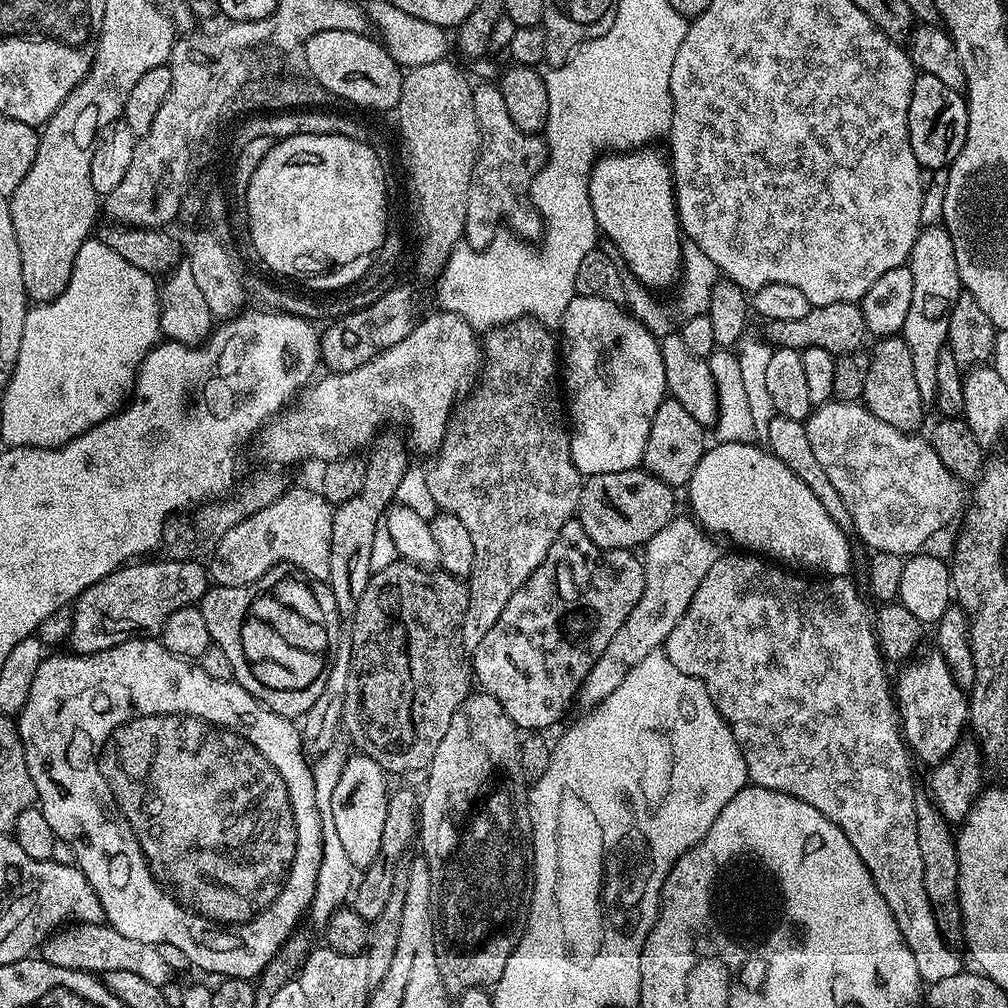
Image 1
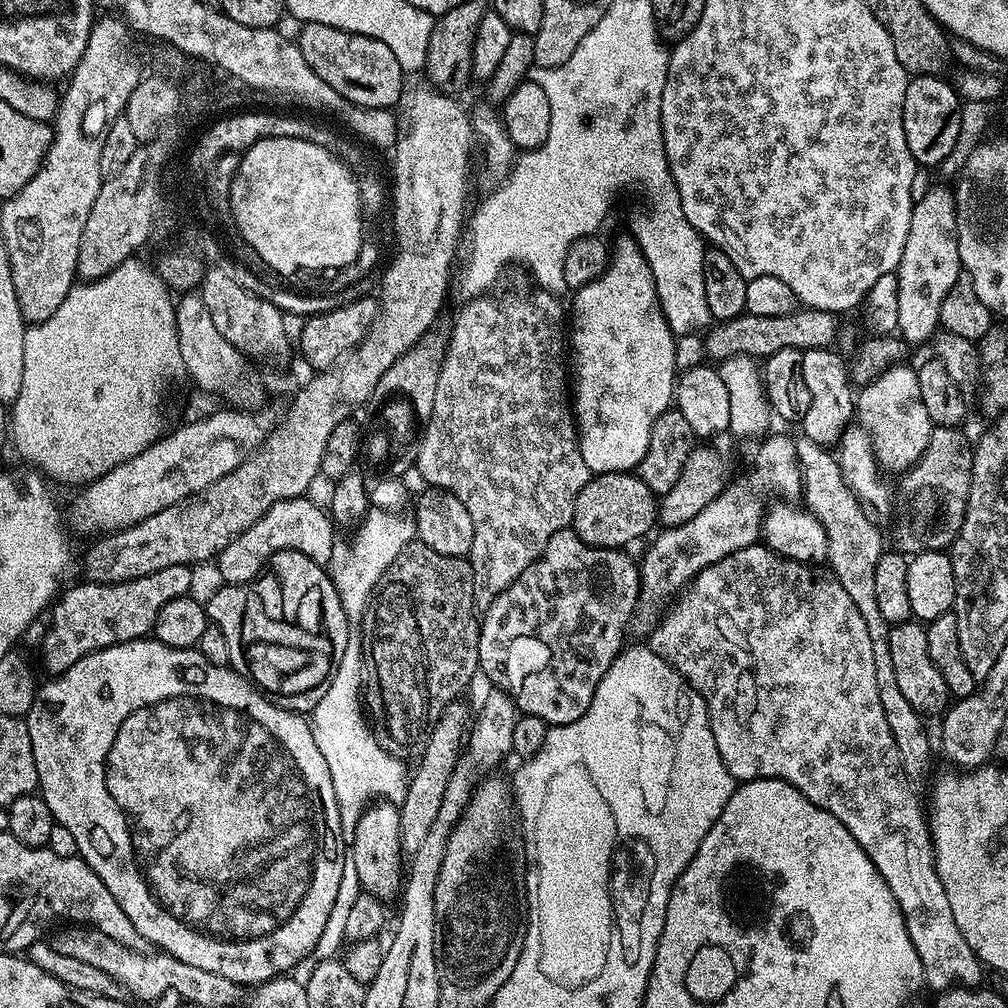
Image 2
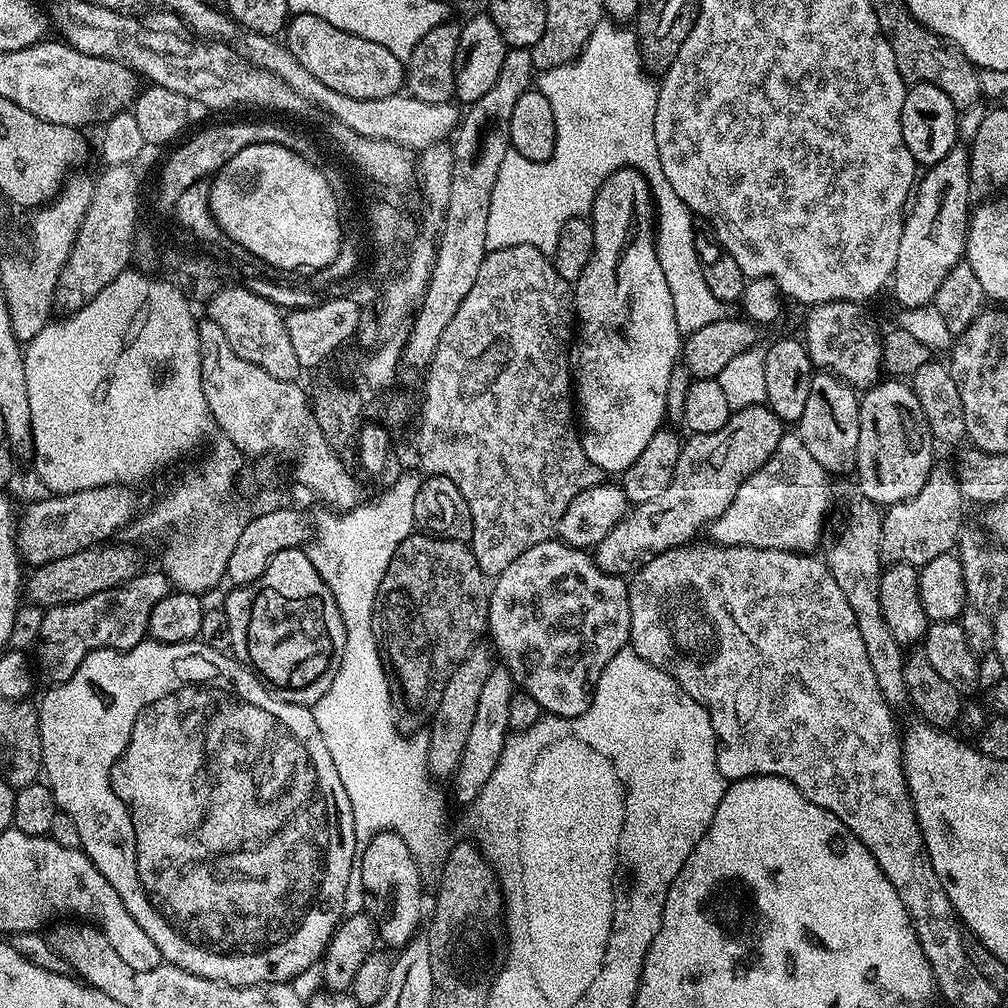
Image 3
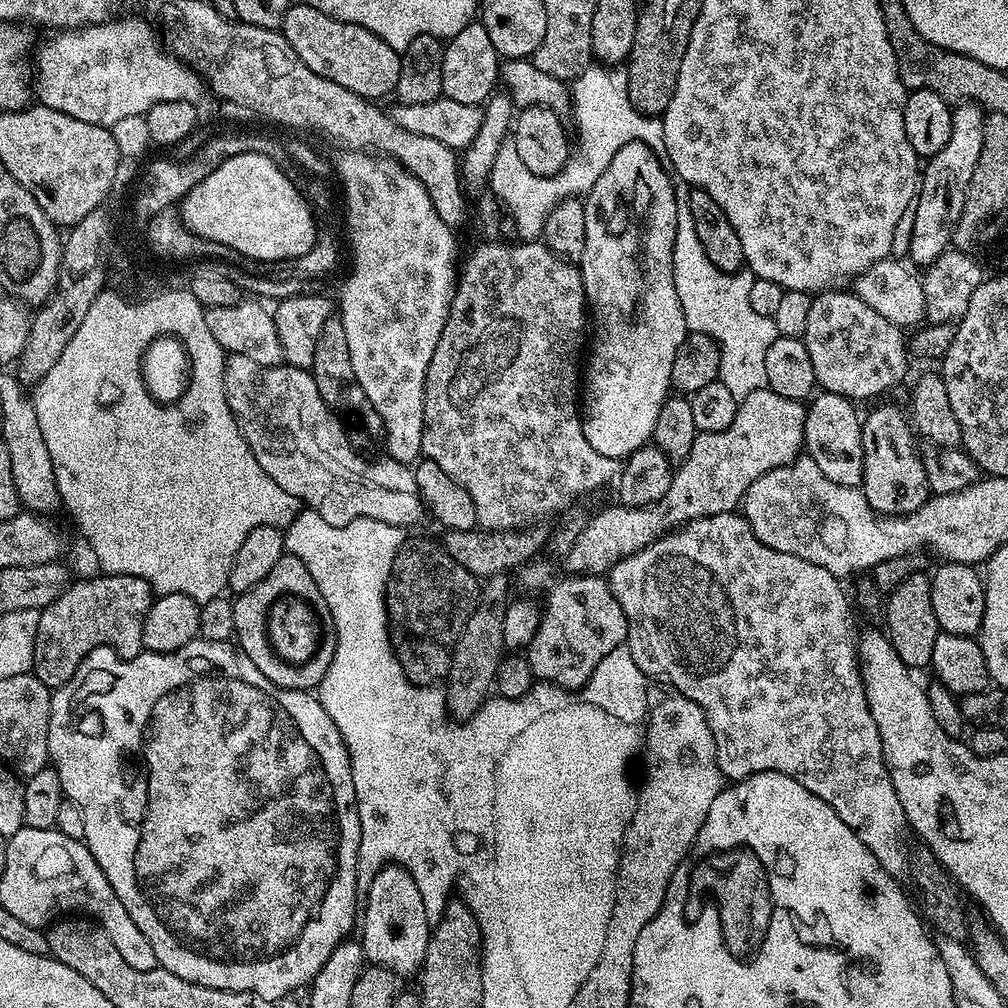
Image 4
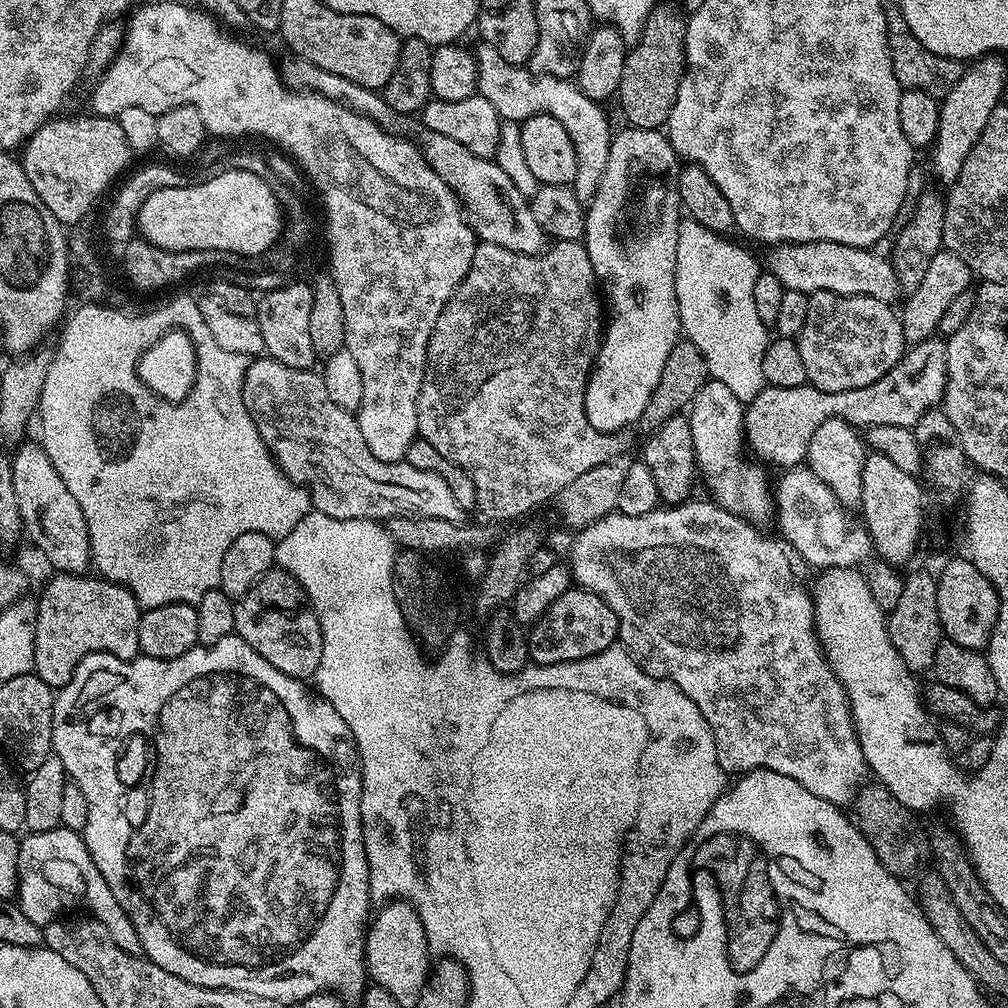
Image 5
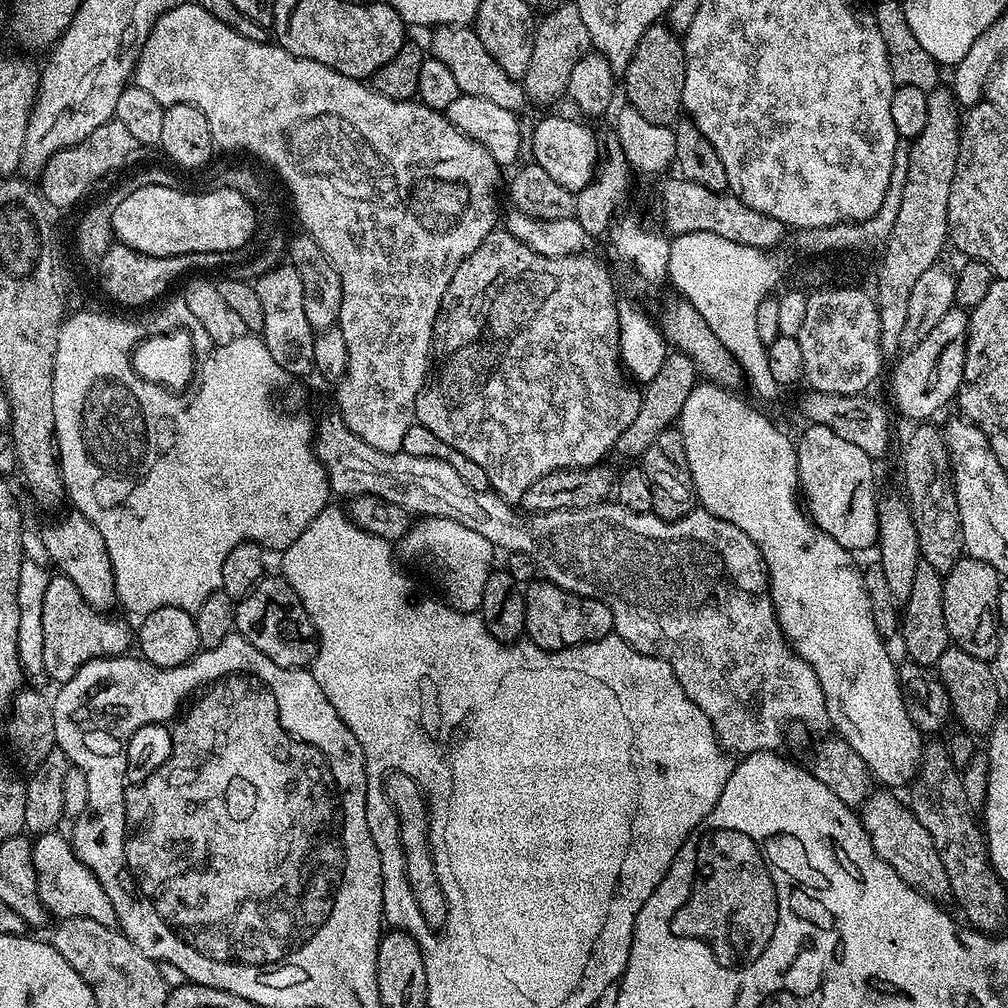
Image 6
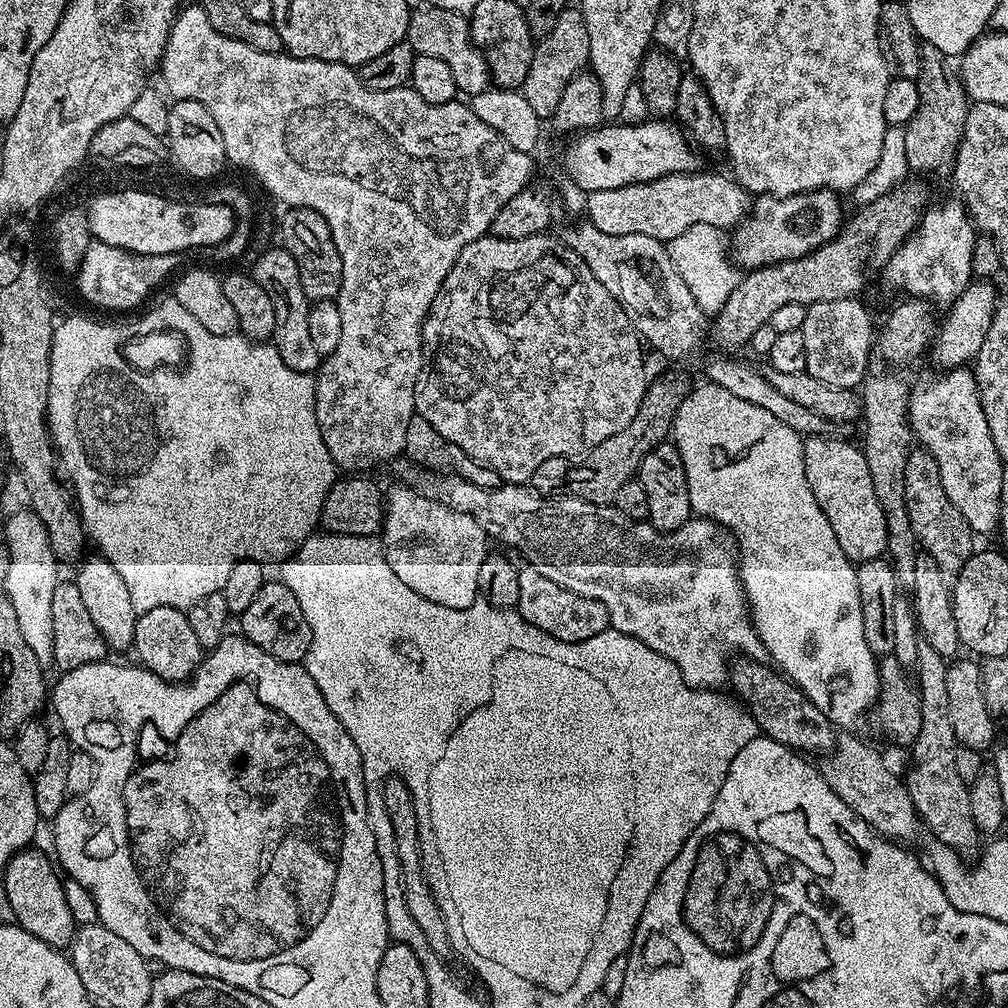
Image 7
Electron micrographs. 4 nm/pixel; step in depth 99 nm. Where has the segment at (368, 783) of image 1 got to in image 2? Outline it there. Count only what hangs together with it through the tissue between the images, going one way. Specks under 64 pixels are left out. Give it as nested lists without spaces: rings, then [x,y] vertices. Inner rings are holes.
[[[392,802],[377,803],[377,808],[373,806],[365,807],[360,813],[359,820],[356,821],[356,827],[351,833],[353,844],[350,844],[350,868],[354,871],[354,878],[361,886],[363,891],[368,892],[374,898],[390,902],[397,897],[402,888],[402,864],[400,868],[400,858],[402,851],[400,846],[400,814],[397,805]]]

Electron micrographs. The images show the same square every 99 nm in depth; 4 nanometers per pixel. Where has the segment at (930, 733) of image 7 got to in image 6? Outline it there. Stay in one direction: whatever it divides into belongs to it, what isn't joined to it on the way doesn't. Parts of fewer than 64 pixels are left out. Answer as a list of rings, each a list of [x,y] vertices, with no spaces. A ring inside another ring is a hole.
[[[930,742],[925,745],[910,791],[912,812],[934,841],[934,848],[942,866],[946,867],[946,876],[950,879],[953,901],[962,906],[967,918],[965,921],[976,931],[1001,933],[1005,929],[1003,926],[1006,920],[1007,891],[991,869],[987,841],[977,819],[975,822],[973,818],[973,809],[966,802],[959,769],[954,767],[943,743]]]

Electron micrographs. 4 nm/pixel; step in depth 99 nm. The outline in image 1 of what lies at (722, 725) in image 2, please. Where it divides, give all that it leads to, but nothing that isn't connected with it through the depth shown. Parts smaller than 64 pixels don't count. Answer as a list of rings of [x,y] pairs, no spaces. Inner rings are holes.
[[[736,554],[740,556],[721,555],[720,559],[710,566],[710,574],[702,578],[698,590],[694,590],[692,604],[686,614],[670,630],[663,646],[663,653],[682,670],[682,674],[690,674],[698,678],[706,686],[718,714],[730,726],[738,746],[742,750],[742,758],[748,767],[749,781],[755,787],[766,790],[778,790],[782,794],[790,794],[794,798],[802,798],[802,802],[814,806],[818,814],[826,814],[846,838],[850,838],[850,846],[858,850],[858,858],[866,862],[866,870],[874,878],[874,886],[878,886],[878,894],[886,898],[886,906],[890,906],[890,914],[894,922],[898,922],[898,930],[902,930],[902,938],[914,954],[914,966],[918,966],[918,974],[925,985],[942,982],[942,978],[954,978],[954,974],[962,971],[960,956],[957,949],[945,940],[938,930],[938,922],[934,918],[934,910],[930,906],[930,898],[926,898],[926,882],[922,874],[922,854],[918,851],[918,826],[916,825],[916,797],[918,789],[912,781],[913,757],[904,742],[902,729],[898,723],[898,709],[894,703],[894,692],[890,687],[890,676],[884,673],[885,657],[881,653],[873,629],[870,612],[864,609],[864,602],[856,593],[856,588],[851,584],[851,579],[843,576],[831,578],[805,578],[800,574],[793,574],[767,559],[755,554]]]

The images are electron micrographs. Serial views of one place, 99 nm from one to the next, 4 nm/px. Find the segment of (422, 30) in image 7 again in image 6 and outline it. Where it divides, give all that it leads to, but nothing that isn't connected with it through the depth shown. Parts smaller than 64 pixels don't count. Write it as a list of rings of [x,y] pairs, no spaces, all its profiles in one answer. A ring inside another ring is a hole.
[[[442,24],[431,33],[431,36],[431,59],[443,62],[449,67],[458,82],[458,90],[461,94],[486,98],[486,102],[495,102],[504,110],[523,113],[524,104],[529,103],[523,83],[510,78],[510,74],[506,74],[506,70],[502,70],[502,66],[498,66],[498,62],[490,58],[490,53],[486,51],[486,46],[482,46],[482,38],[478,38],[475,27],[466,24]]]

